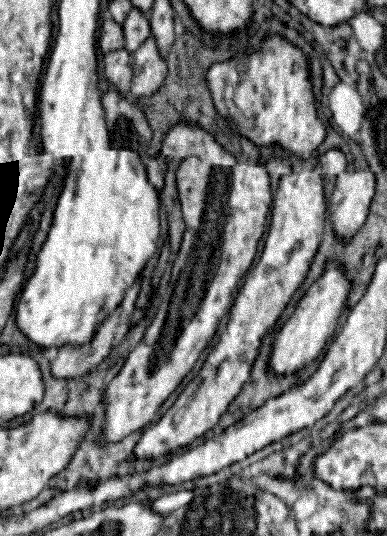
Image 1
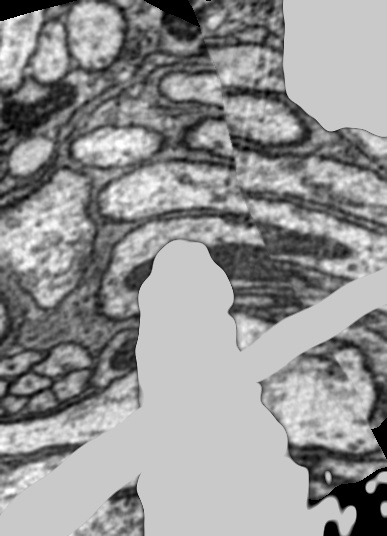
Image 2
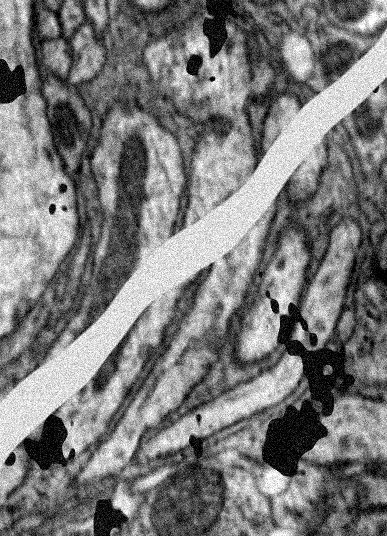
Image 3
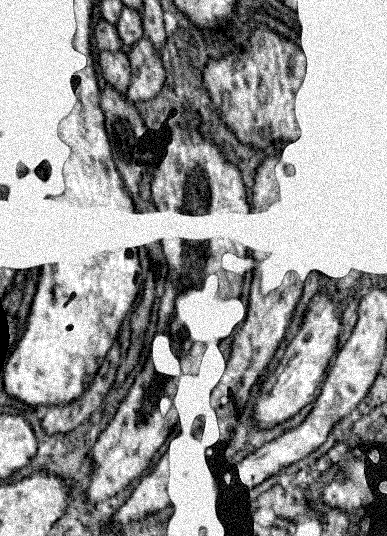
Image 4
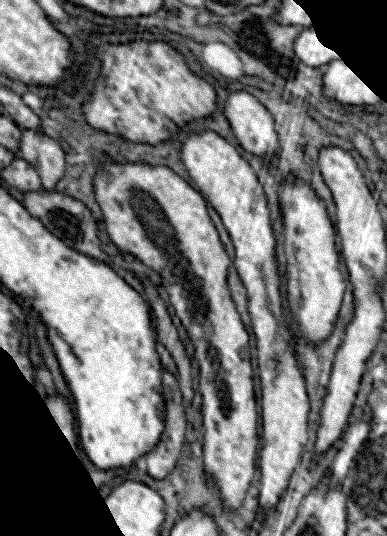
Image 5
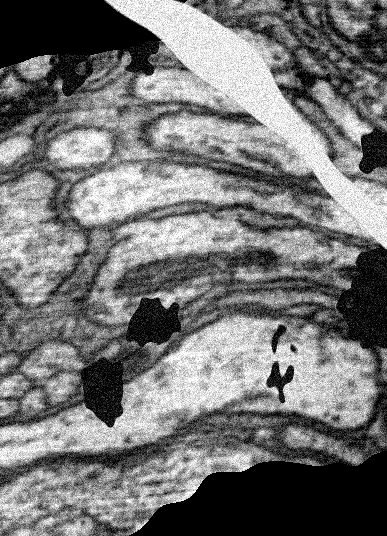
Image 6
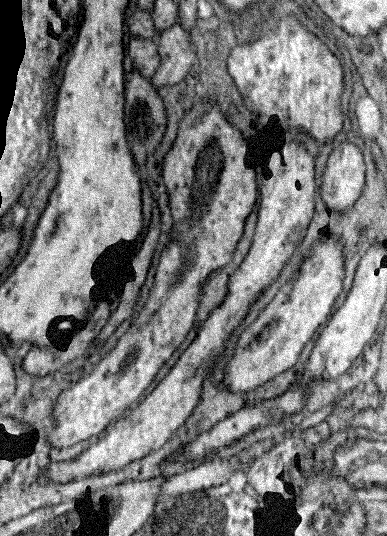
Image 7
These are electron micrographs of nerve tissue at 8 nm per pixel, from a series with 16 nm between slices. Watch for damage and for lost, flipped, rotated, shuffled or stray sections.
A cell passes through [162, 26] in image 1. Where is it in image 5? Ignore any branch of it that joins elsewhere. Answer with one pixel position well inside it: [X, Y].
[14, 107]

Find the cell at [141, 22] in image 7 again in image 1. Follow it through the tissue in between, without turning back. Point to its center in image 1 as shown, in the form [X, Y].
[111, 37]

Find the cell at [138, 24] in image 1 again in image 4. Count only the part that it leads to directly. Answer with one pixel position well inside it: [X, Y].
[131, 29]

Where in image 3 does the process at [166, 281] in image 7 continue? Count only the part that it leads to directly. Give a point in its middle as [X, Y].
[138, 170]

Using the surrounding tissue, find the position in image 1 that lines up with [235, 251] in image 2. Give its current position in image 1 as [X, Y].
[210, 269]

